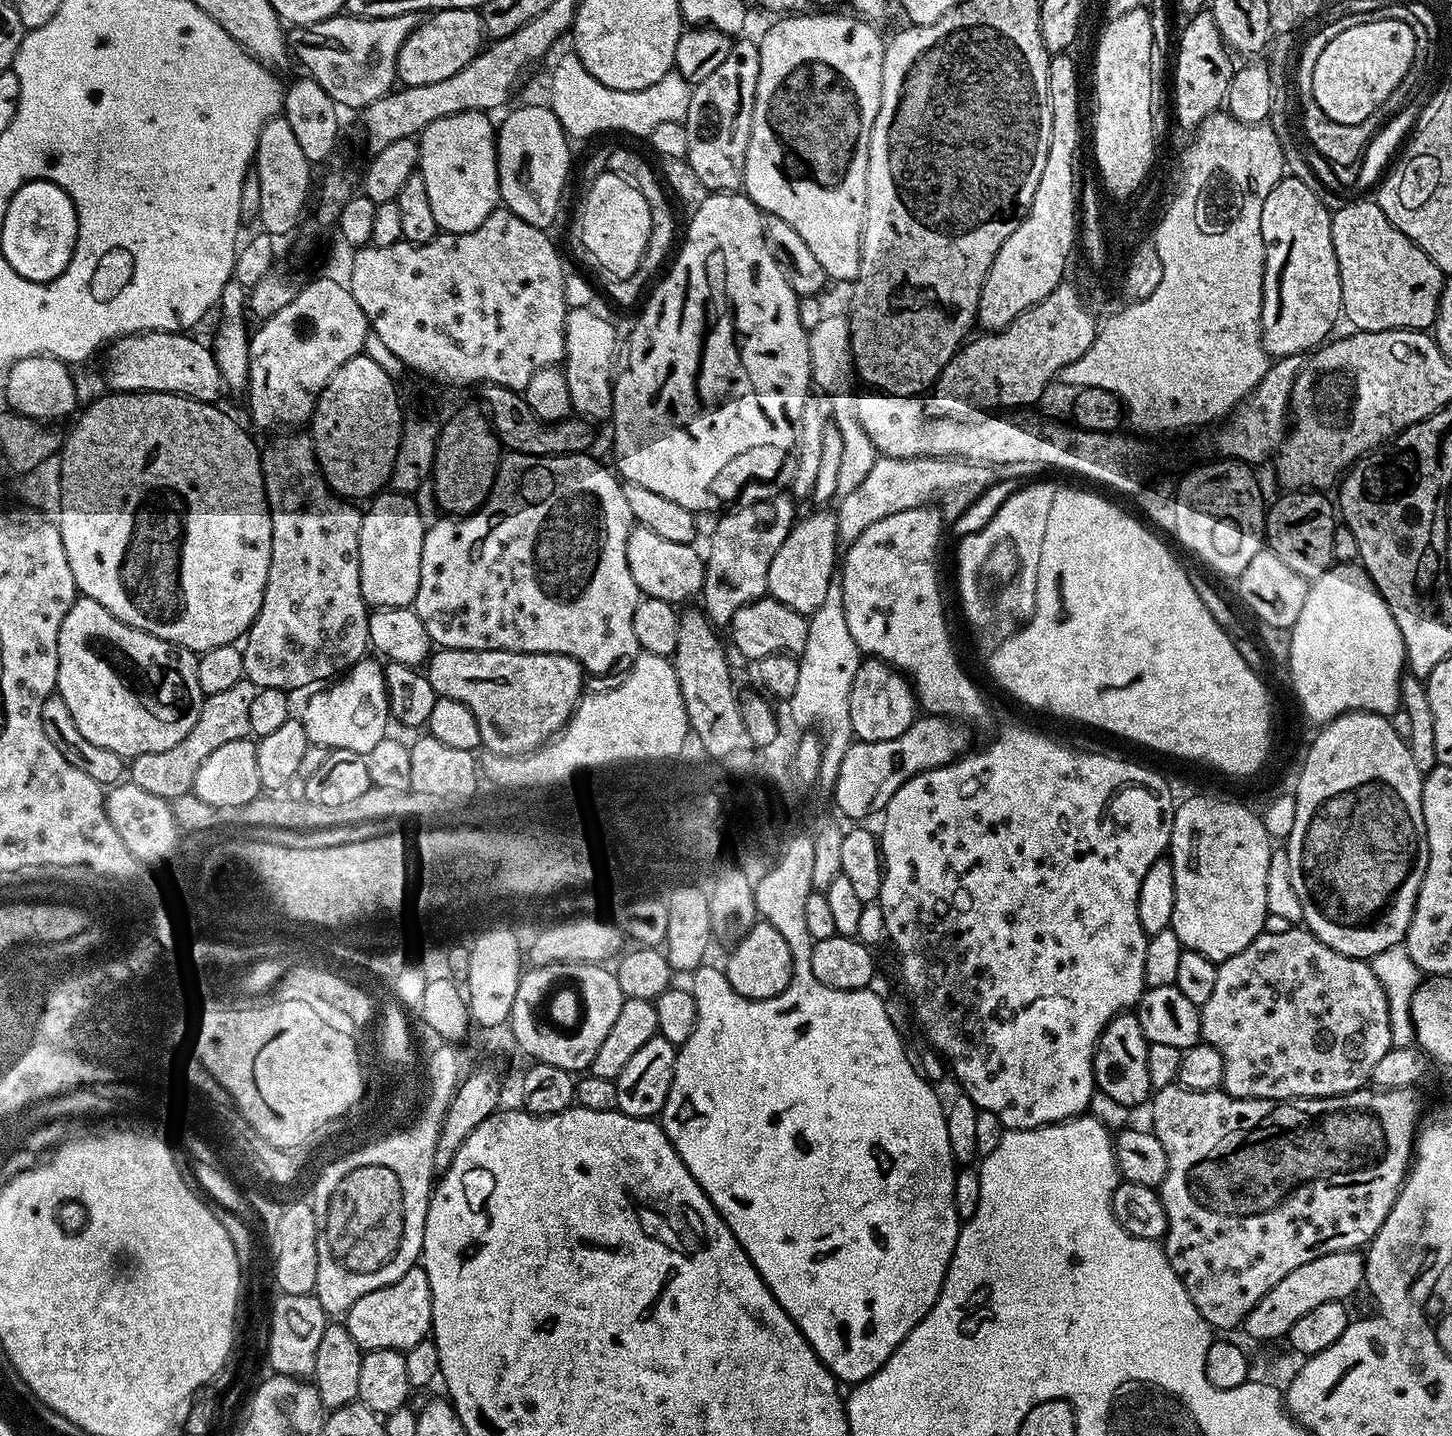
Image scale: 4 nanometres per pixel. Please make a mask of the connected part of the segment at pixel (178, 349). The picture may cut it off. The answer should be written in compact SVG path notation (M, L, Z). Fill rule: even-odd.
M136 332L133 336L119 336L107 345L103 356L104 380L112 392L169 392L211 404L219 401L224 388L211 347L195 340L192 334Z

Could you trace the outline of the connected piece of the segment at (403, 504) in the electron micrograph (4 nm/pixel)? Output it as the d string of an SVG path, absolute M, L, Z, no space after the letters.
M393 490L377 495L368 506L360 517L358 538L362 598L373 609L415 605L425 529L418 506L411 495Z

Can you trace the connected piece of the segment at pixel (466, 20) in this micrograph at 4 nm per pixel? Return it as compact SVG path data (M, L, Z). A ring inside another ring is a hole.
M477 9L442 10L431 13L427 18L421 19L420 25L408 35L406 42L402 42L402 48L396 55L397 81L410 88L426 86L430 82L442 82L442 78L450 78L452 75L458 74L458 70L462 70L462 66L466 66L466 62L473 60L481 52L485 40L484 21Z

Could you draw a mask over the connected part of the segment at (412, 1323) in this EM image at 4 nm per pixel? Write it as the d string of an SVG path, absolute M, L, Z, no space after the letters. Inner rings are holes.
M422 1266L411 1268L402 1274L402 1278L398 1278L398 1282L370 1290L370 1294L362 1294L362 1298L358 1298L358 1302L347 1310L346 1327L350 1330L350 1338L358 1342L360 1349L369 1352L379 1348L407 1350L429 1339L432 1330L432 1295L426 1270Z

